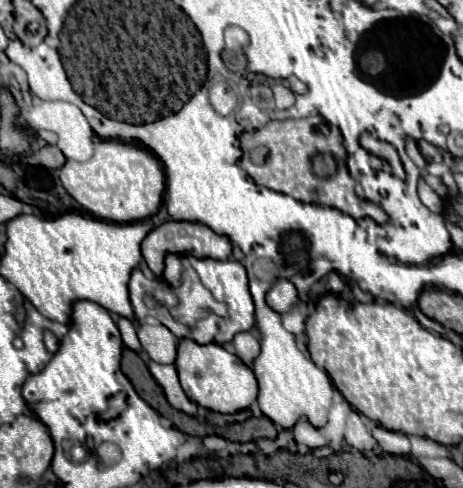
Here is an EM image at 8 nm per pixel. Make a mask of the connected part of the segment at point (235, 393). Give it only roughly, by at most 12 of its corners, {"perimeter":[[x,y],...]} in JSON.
{"perimeter":[[182,338],[186,396],[234,414],[256,402],[252,368],[220,344]]}

